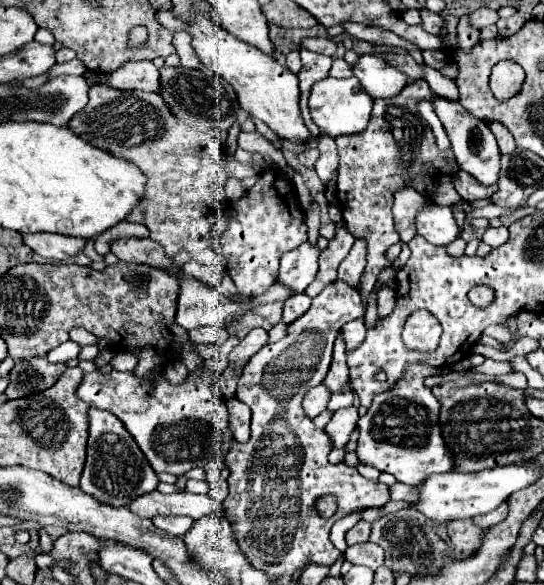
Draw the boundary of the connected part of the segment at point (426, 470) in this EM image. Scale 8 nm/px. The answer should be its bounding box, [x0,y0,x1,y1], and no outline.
[356,364,454,486]

